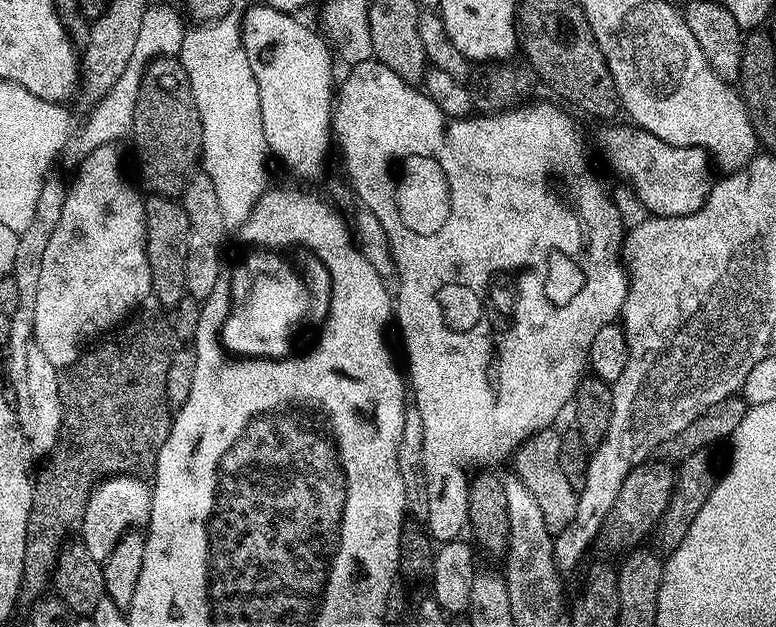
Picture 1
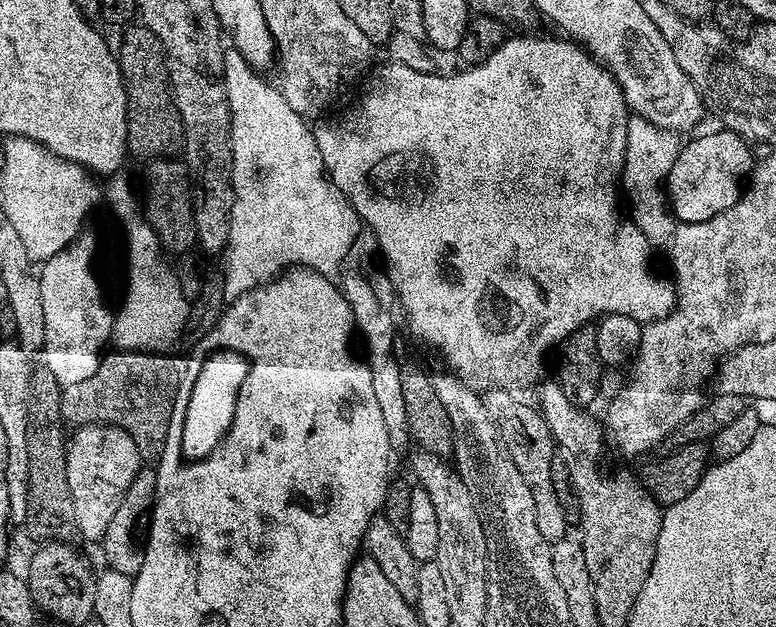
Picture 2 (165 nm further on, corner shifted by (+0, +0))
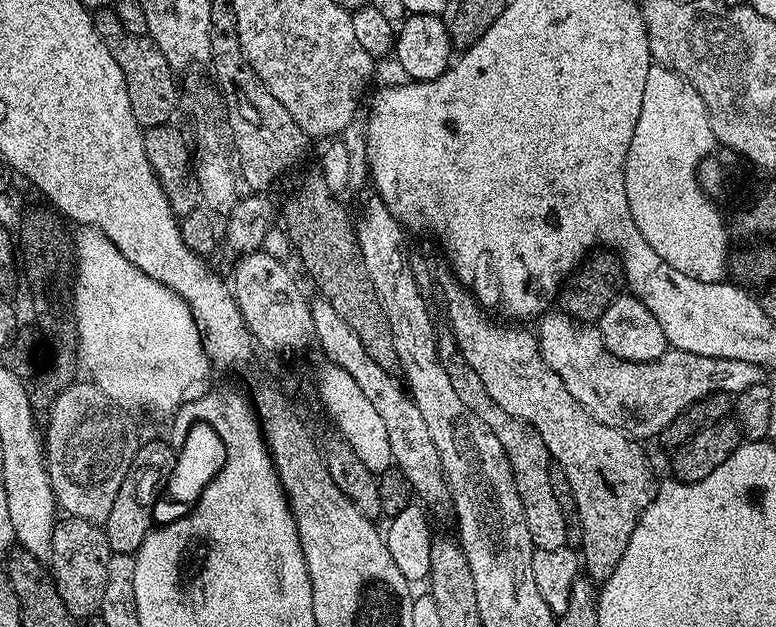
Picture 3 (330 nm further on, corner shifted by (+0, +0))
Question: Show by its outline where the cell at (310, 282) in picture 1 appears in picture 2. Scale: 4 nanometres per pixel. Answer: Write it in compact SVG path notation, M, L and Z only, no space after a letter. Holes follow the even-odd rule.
M227 350L213 352L201 363L198 378L190 390L190 402L186 402L186 418L182 422L180 450L185 461L206 458L227 436L248 366L248 361L240 353Z

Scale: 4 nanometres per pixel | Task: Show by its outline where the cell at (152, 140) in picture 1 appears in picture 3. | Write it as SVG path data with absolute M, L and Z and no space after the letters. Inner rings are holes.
M102 8L95 13L98 38L106 42L106 50L110 50L114 62L122 70L122 78L126 78L126 90L130 94L130 110L140 123L141 129L153 128L169 123L176 112L176 80L174 70L166 62L162 50L152 41L149 35L130 34L122 22L118 22L118 14L112 8Z

